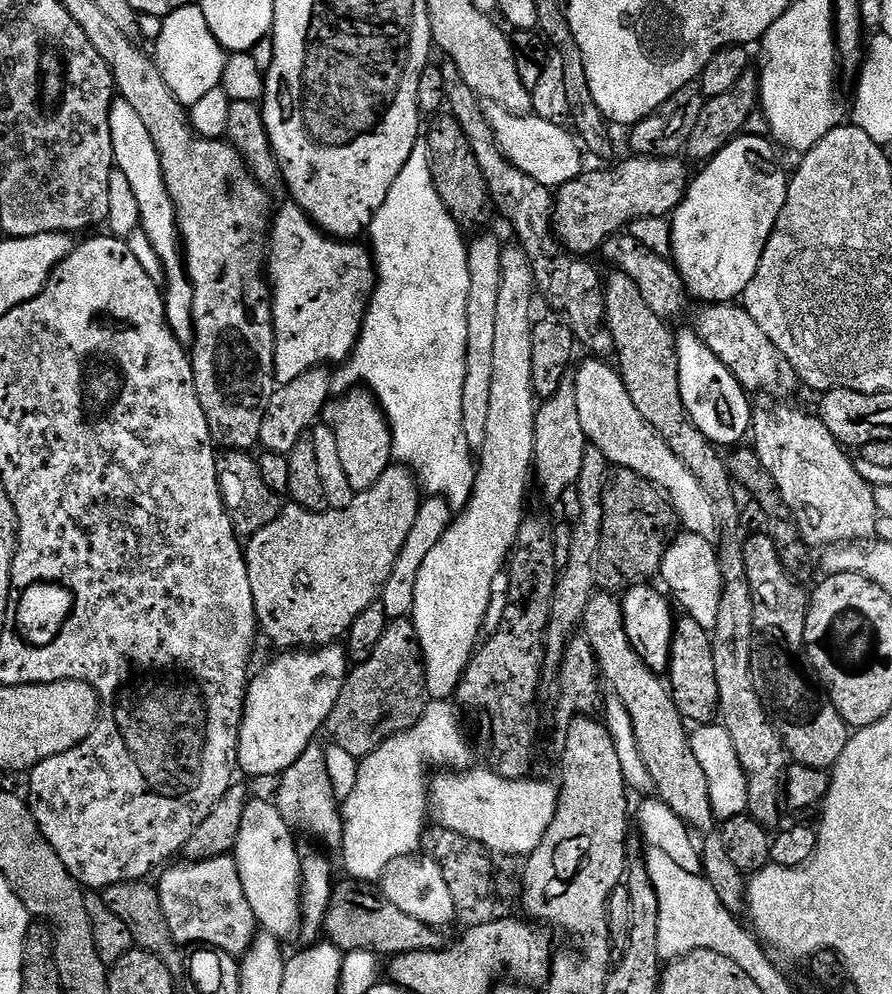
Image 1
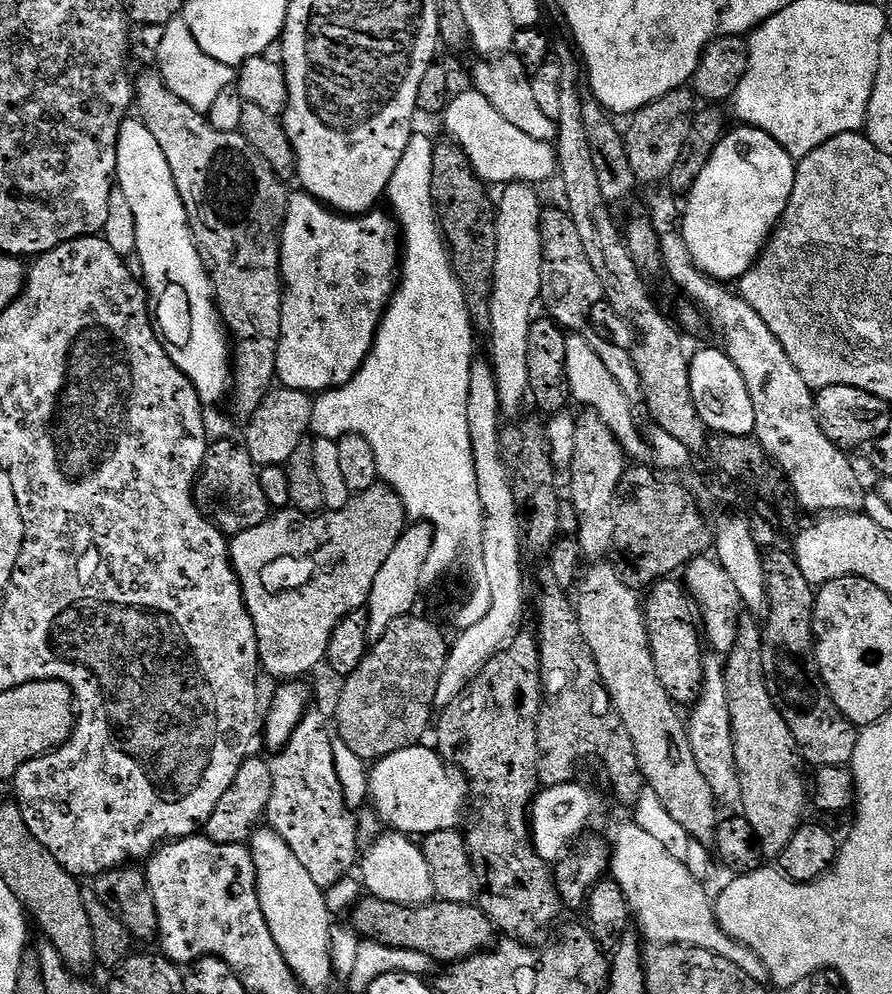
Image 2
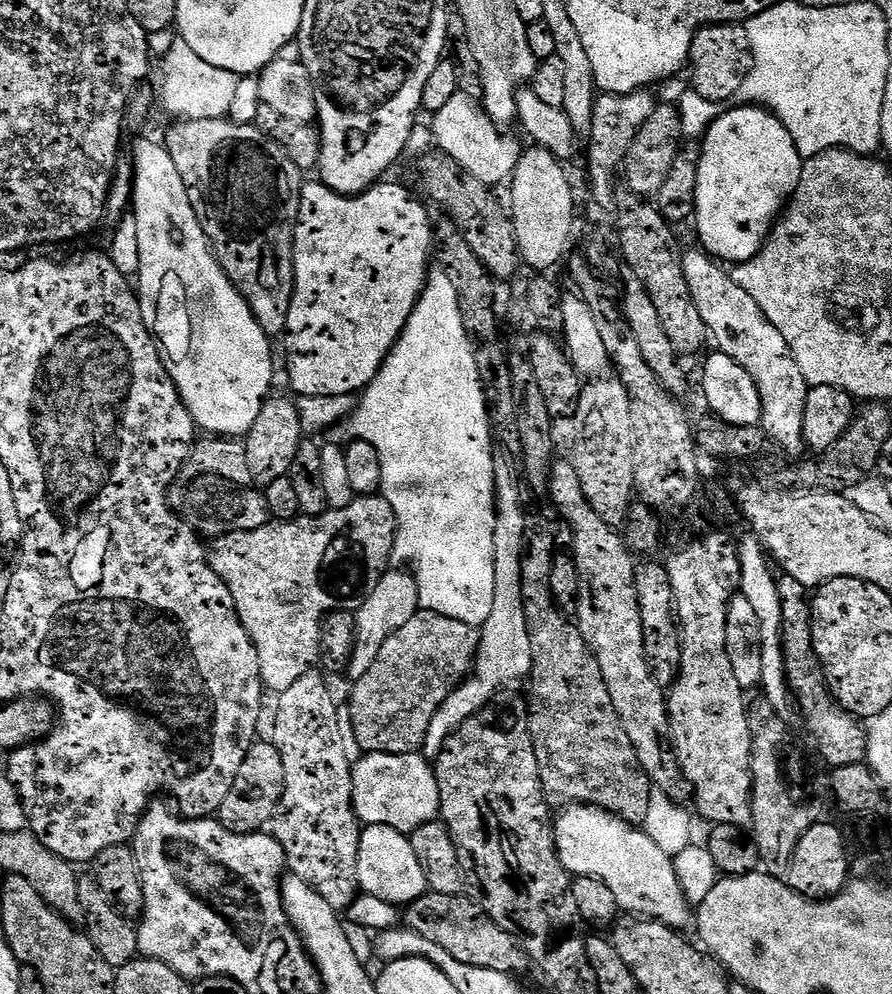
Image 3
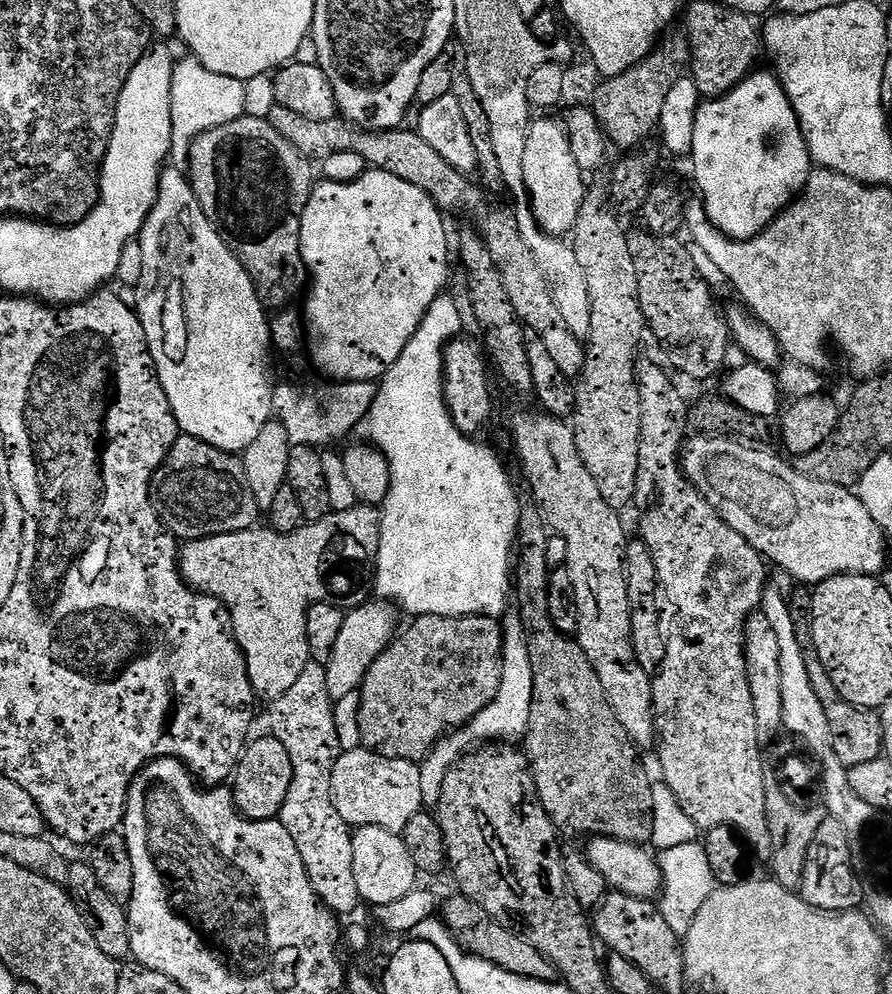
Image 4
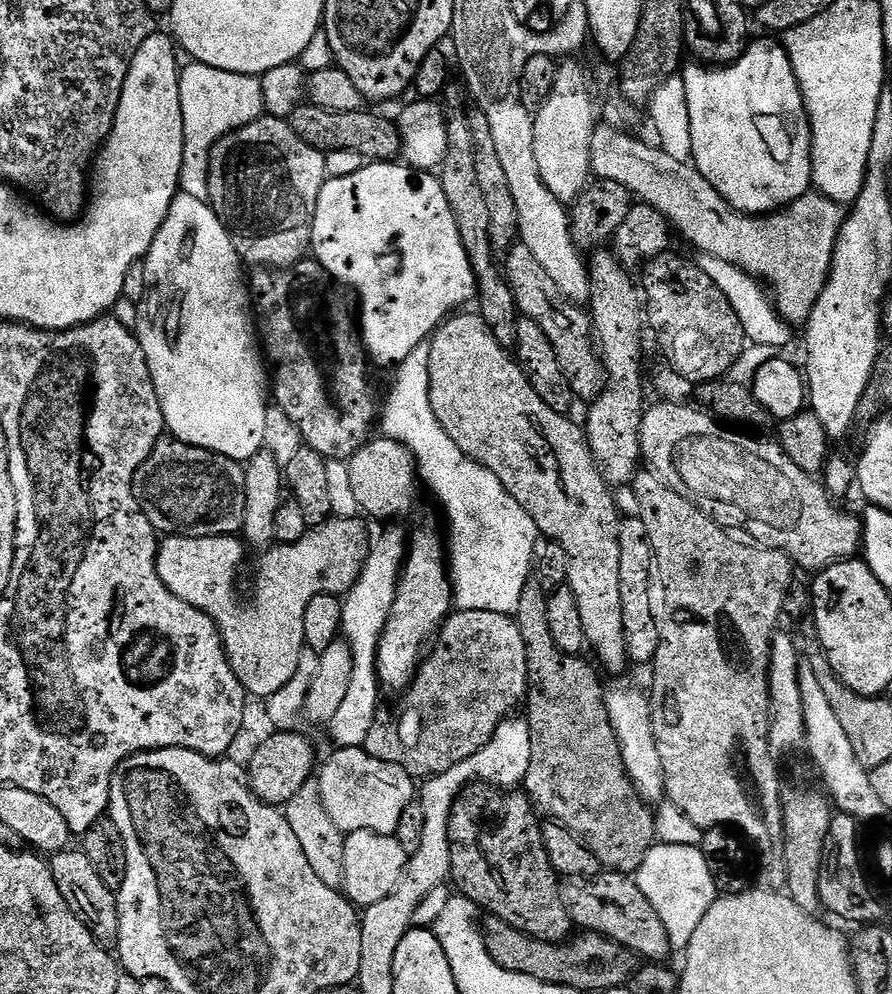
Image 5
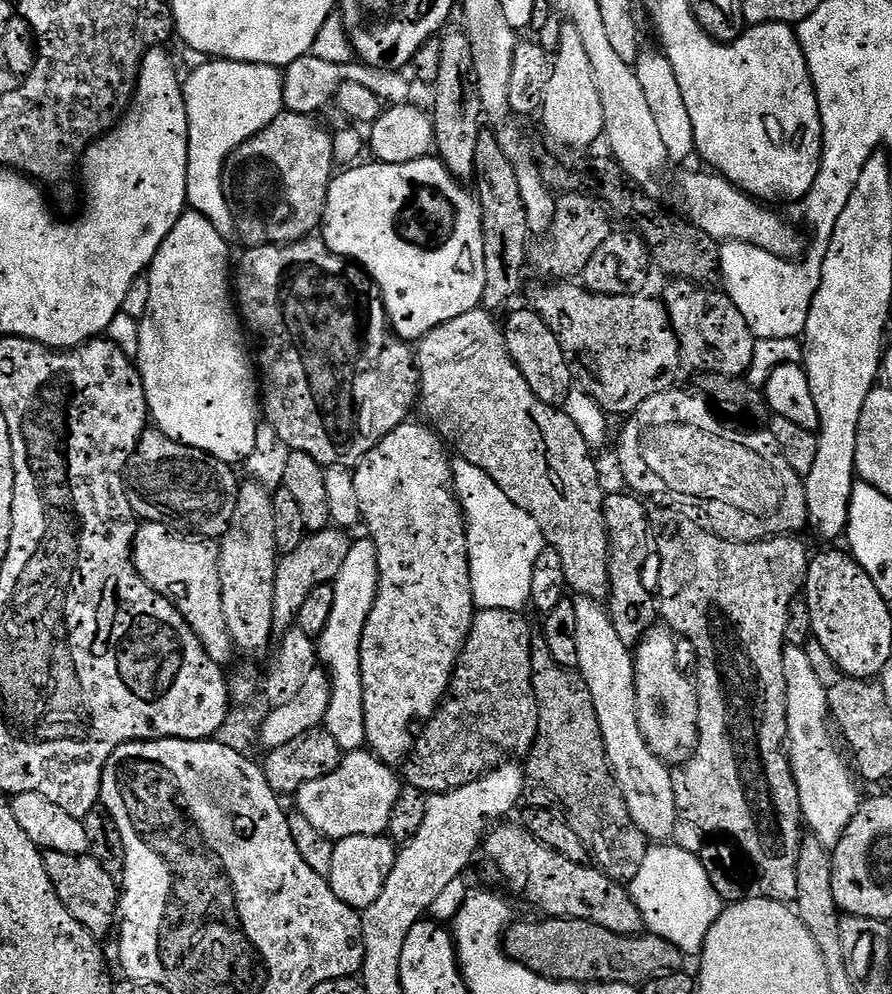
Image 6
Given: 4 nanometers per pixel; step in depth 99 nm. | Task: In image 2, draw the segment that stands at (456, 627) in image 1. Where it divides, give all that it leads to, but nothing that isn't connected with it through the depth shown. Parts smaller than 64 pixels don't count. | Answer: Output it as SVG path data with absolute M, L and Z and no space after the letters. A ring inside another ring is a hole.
M517 182L507 185L498 196L496 214L496 261L492 279L490 304L490 326L492 331L492 373L496 375L498 402L505 417L512 416L529 395L528 379L530 365L526 357L530 355L530 326L534 319L532 311L541 303L542 290L543 234L542 207L536 197L533 185Z

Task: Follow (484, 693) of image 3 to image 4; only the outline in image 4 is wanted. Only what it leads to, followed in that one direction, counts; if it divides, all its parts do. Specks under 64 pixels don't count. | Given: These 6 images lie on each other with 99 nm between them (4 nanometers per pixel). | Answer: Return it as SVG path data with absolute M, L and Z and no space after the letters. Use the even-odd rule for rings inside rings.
M512 610L503 617L502 627L504 630L504 665L502 666L502 686L498 690L498 694L494 698L494 702L490 702L490 706L486 706L486 710L482 710L474 717L470 723L462 728L449 732L432 747L432 751L424 757L420 764L420 773L422 774L422 798L425 805L435 806L440 801L442 794L442 782L446 782L446 774L455 764L467 753L487 745L489 742L520 742L527 737L528 727L530 726L530 706L532 705L532 695L534 694L534 674L530 666L530 650L528 649L528 639L526 638L526 630L520 621L519 612Z

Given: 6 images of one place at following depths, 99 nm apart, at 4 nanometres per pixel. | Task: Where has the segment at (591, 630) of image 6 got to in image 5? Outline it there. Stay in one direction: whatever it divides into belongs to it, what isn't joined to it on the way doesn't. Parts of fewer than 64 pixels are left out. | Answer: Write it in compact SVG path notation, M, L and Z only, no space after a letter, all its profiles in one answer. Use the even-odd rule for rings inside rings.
M612 688L604 693L604 705L608 711L610 722L614 726L614 734L618 738L618 746L622 754L622 762L626 766L626 774L636 787L636 793L645 802L660 802L665 799L664 771L662 758L658 758L658 742L654 738L652 723L653 705L649 697L644 696L636 688Z

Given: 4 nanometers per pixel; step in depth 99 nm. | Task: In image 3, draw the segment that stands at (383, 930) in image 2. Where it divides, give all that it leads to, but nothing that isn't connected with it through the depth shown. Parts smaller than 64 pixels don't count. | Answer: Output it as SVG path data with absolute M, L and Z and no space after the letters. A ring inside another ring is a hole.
M427 891L423 896L403 909L403 927L422 934L422 938L430 938L430 942L442 946L449 954L454 954L458 962L466 962L466 966L478 966L482 970L520 974L530 968L526 950L518 938L506 934L486 910L467 894L438 894Z

